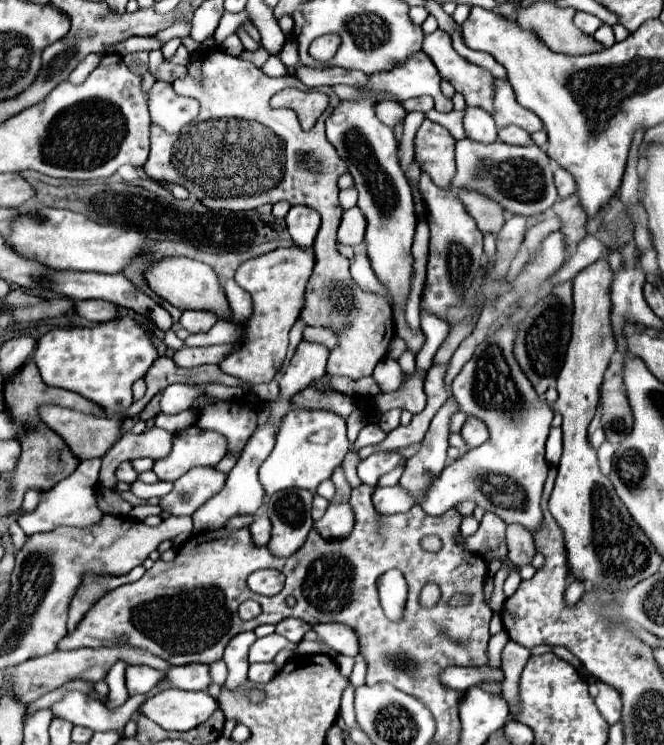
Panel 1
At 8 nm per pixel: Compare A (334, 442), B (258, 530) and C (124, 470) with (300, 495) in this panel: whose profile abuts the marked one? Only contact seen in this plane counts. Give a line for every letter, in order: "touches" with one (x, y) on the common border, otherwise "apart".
A: touches (291, 488)
B: touches (271, 525)
C: apart

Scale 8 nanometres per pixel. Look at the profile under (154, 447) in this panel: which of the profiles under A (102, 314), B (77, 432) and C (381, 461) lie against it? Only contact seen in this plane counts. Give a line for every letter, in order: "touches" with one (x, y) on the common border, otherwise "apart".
A: apart
B: touches (111, 446)
C: apart

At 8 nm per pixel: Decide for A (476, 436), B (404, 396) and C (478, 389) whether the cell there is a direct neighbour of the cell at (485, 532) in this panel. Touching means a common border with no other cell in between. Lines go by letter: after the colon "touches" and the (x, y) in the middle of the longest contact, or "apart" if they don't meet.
A: apart
B: apart
C: touches (497, 515)

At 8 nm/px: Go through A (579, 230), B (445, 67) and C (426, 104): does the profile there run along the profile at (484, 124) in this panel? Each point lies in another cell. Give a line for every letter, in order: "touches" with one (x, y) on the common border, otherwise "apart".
A: apart
B: touches (481, 107)
C: apart

